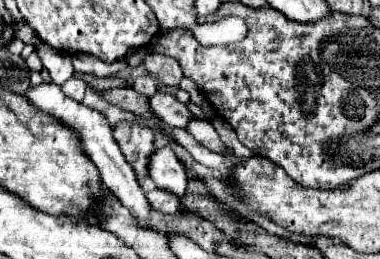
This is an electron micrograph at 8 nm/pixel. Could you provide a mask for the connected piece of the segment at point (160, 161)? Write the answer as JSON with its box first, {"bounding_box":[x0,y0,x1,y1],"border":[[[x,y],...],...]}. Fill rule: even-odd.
{"bounding_box":[149,147,187,197],"border":[[[171,147],[157,149],[149,155],[149,177],[155,181],[157,187],[173,191],[175,195],[183,197],[187,189],[187,173],[181,161],[175,157]]]}

